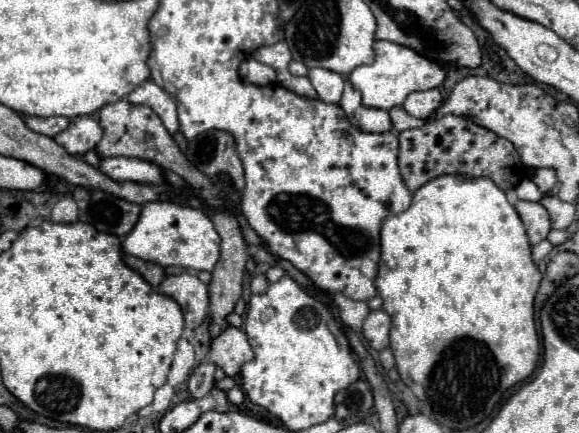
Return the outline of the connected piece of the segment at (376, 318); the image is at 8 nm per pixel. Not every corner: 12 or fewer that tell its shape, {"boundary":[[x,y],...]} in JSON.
{"boundary":[[375,310],[363,324],[373,350],[389,346],[391,318]]}

